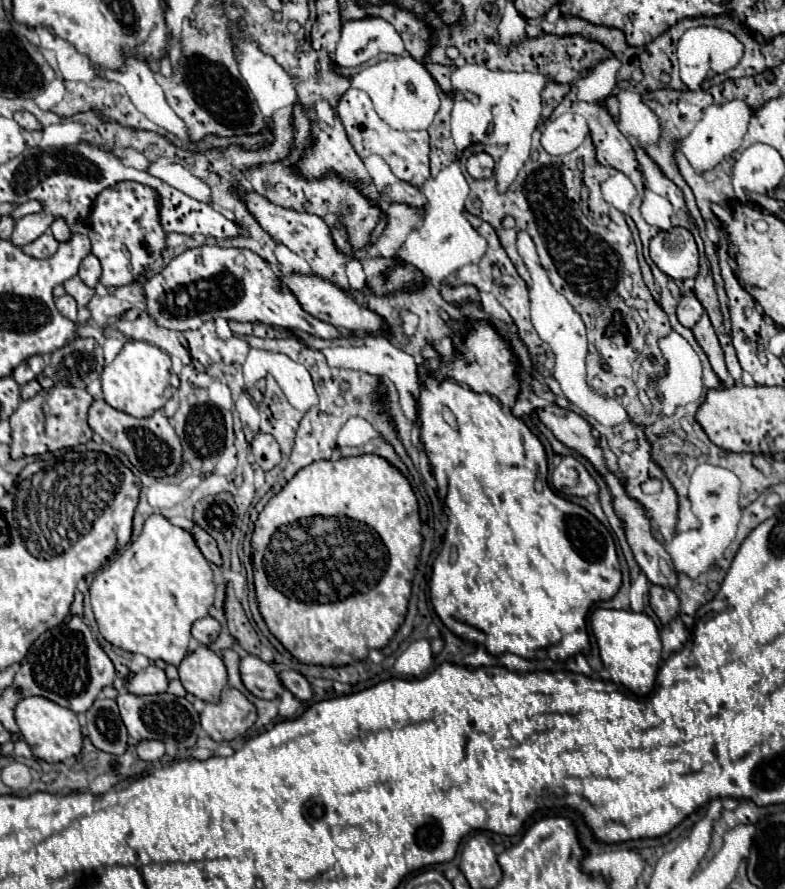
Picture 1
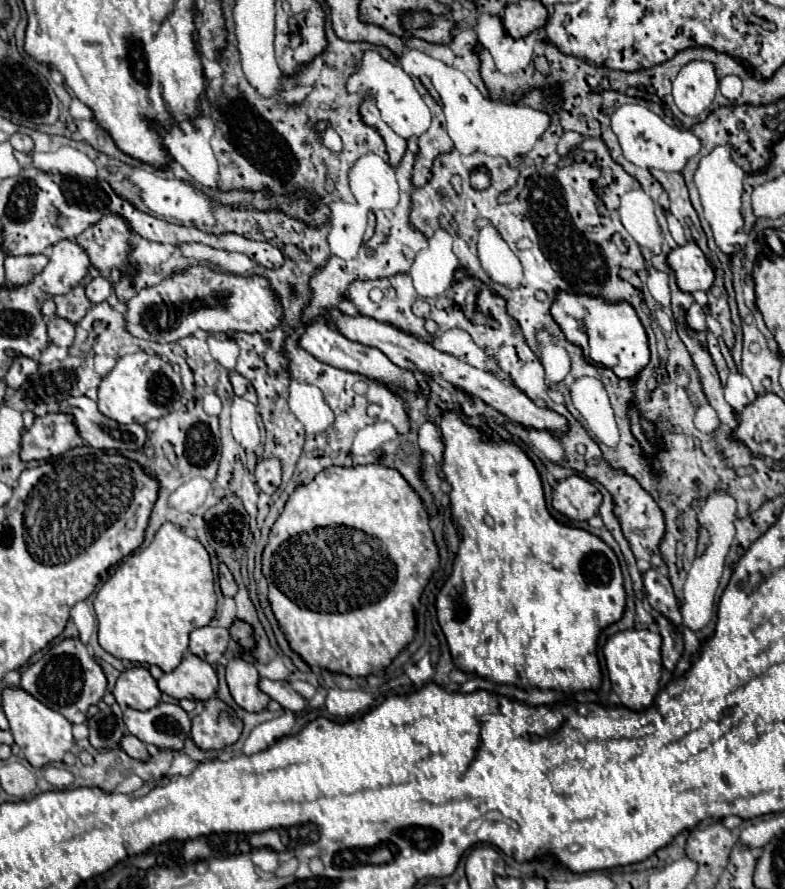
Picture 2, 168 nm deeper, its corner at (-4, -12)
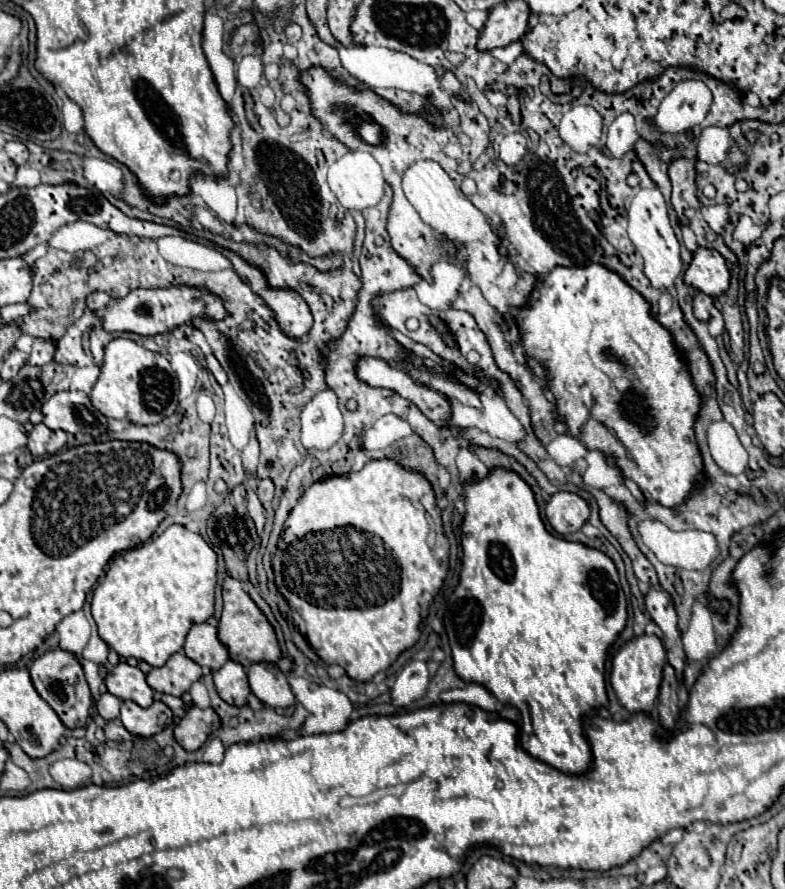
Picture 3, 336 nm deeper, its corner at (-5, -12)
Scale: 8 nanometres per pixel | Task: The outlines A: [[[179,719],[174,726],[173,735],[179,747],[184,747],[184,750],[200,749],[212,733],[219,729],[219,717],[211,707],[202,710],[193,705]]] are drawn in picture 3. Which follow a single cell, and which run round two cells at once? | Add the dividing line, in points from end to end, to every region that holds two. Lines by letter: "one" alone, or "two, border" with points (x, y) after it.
A: one

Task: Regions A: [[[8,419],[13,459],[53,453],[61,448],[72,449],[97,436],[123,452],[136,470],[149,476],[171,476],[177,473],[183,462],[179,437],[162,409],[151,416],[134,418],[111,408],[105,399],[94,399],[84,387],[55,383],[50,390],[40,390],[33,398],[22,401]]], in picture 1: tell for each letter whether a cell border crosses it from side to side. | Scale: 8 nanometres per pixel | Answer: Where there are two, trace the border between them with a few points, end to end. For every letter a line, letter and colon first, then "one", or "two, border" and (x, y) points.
A: two, border (94, 399), (87, 410), (87, 423), (95, 436)

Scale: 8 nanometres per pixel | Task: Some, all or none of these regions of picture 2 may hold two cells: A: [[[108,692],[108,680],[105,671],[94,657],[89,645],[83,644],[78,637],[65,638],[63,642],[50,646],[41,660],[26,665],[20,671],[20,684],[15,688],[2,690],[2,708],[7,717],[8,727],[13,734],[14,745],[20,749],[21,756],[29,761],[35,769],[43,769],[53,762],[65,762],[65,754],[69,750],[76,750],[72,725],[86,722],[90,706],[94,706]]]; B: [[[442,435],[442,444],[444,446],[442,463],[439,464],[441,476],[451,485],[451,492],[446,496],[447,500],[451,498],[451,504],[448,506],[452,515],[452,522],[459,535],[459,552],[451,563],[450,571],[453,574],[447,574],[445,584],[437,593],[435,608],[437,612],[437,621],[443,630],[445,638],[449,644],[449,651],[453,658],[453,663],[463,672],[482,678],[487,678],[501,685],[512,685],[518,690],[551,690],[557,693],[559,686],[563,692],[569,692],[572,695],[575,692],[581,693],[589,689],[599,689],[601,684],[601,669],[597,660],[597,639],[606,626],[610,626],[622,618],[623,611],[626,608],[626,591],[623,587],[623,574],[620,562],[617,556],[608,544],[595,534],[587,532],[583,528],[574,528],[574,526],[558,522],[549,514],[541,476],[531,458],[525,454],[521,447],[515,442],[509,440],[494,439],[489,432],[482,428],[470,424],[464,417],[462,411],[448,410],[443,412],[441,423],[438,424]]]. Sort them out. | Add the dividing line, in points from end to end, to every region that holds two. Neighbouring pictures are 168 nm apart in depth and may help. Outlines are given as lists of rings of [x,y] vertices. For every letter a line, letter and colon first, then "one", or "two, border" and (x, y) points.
A: two, border (17, 687), (27, 691), (52, 709), (58, 711), (71, 725)
B: one

